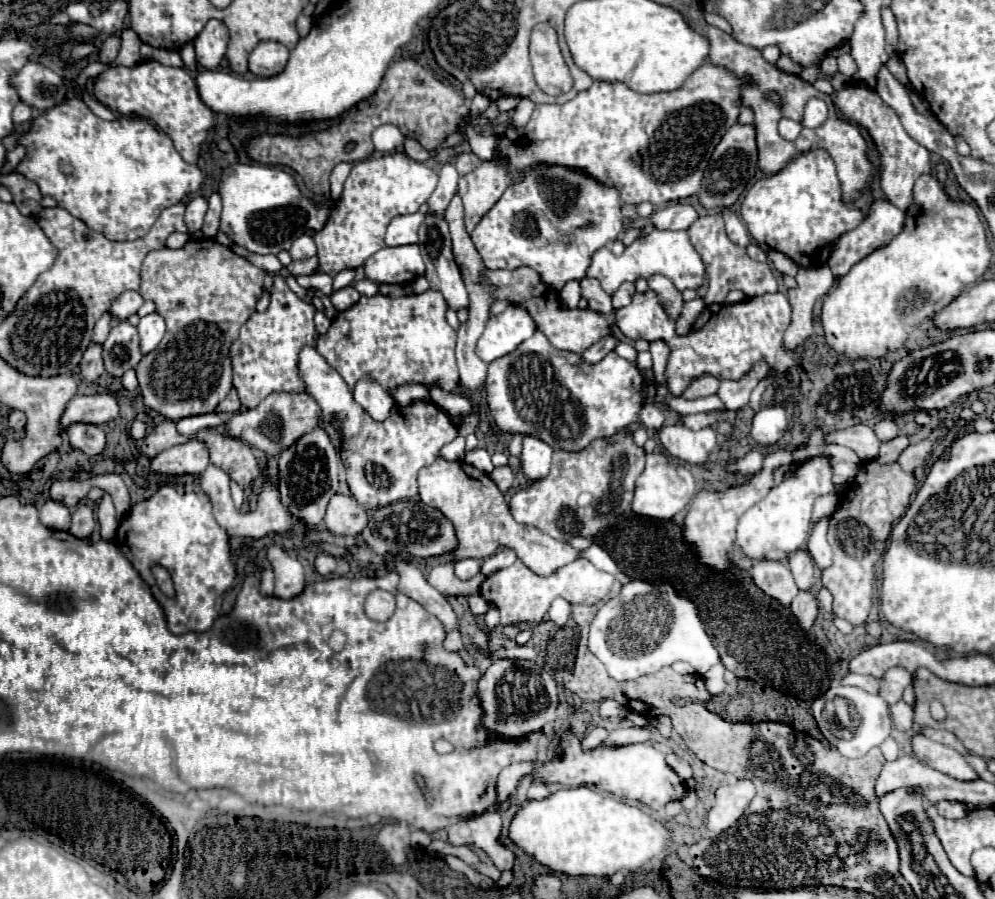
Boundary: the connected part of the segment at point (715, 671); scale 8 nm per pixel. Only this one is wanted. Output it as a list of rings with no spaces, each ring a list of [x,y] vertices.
[[[719,664],[719,666],[711,668],[711,670],[703,676],[703,678],[705,678],[705,684],[707,684],[707,690],[709,690],[711,694],[715,694],[715,690],[717,690],[717,694],[721,694],[721,692],[725,690],[723,674],[725,674],[725,666]]]

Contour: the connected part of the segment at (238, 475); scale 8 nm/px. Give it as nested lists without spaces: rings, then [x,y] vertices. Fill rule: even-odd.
[[[205,428],[197,432],[193,438],[199,438],[207,444],[211,464],[223,468],[239,486],[249,486],[257,476],[261,476],[257,458],[251,446],[243,440],[227,438],[213,428]]]

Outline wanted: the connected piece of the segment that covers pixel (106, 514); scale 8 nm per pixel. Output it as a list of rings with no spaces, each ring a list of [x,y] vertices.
[[[105,494],[101,504],[99,504],[99,512],[97,512],[97,518],[99,518],[99,524],[101,524],[101,538],[103,540],[111,540],[115,536],[115,530],[119,526],[119,520],[115,516],[115,506],[111,502],[111,496]]]

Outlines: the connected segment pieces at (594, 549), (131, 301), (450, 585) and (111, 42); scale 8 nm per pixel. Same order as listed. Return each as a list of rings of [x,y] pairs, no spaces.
[[[591,544],[589,548],[581,550],[579,556],[591,560],[591,564],[597,566],[599,570],[607,570],[607,572],[611,572],[611,574],[617,574],[617,572],[619,572],[619,568],[617,568],[617,564],[613,562],[613,558],[611,558],[601,546],[597,546],[597,544]]]
[[[127,290],[127,292],[123,292],[123,294],[111,304],[109,312],[111,312],[115,318],[125,320],[125,318],[129,318],[131,314],[135,314],[135,312],[141,308],[143,302],[145,302],[145,300],[143,300],[143,296],[141,296],[139,292]]]
[[[441,564],[435,566],[429,576],[427,582],[437,588],[443,596],[471,596],[471,594],[479,594],[481,585],[485,581],[486,576],[478,577],[478,583],[462,583],[459,578],[455,578],[453,572],[455,564]]]
[[[109,36],[109,38],[103,42],[97,58],[99,58],[101,62],[109,64],[109,62],[113,62],[113,60],[117,58],[119,48],[121,48],[121,36]]]

